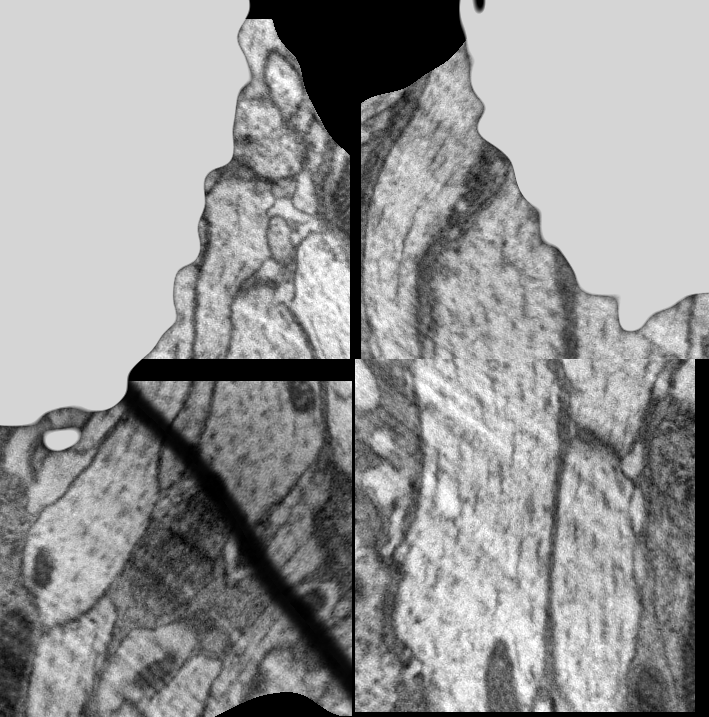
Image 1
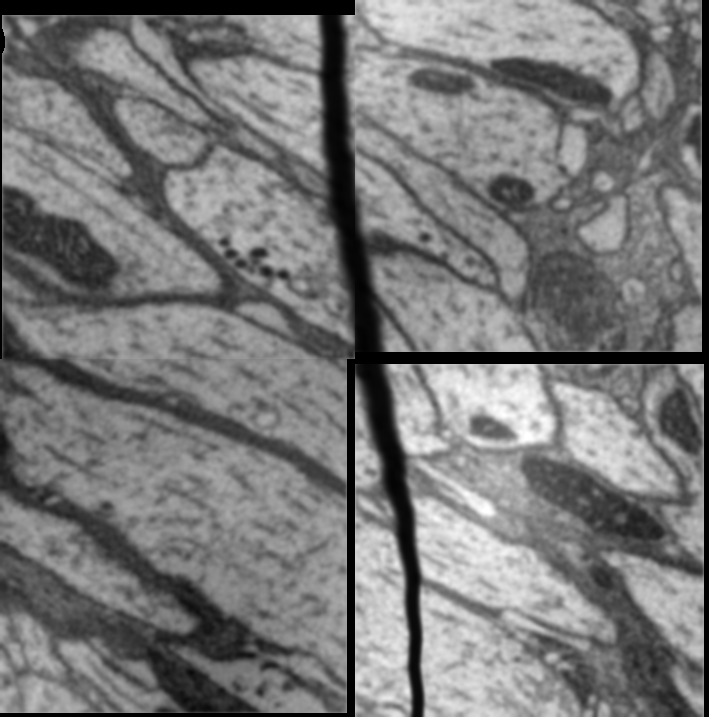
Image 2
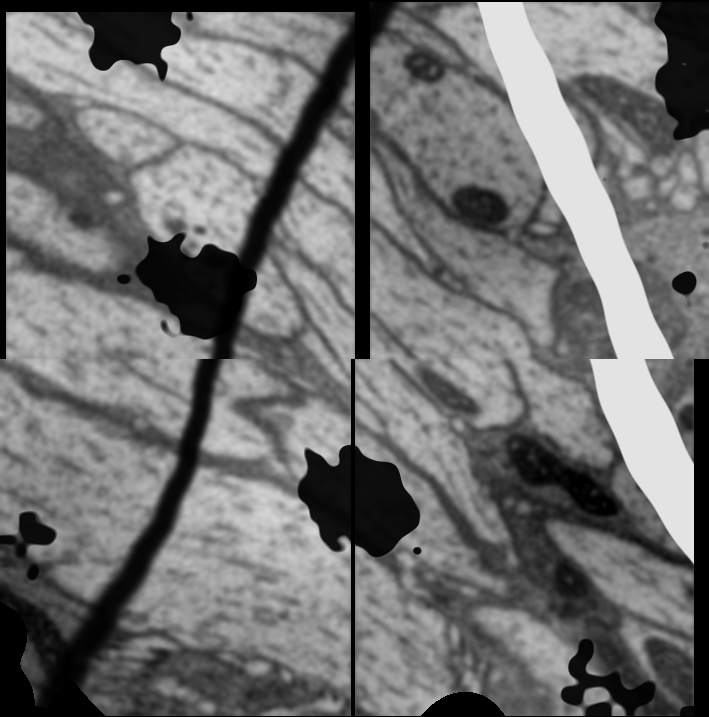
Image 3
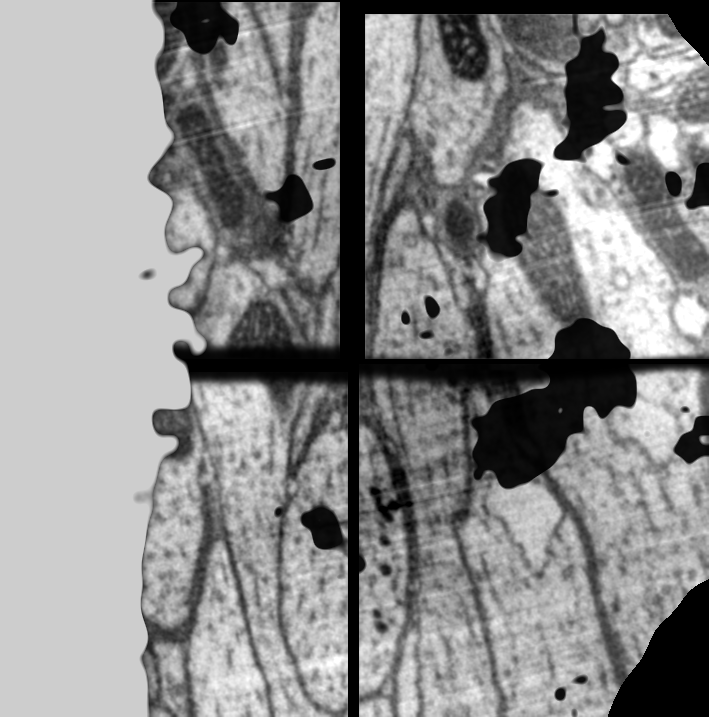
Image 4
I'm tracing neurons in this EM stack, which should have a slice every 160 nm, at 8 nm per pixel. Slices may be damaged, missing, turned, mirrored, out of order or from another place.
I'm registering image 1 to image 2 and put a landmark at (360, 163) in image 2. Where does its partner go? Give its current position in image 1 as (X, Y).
(185, 347)

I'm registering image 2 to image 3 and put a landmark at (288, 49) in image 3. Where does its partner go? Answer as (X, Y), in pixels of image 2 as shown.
(266, 30)

